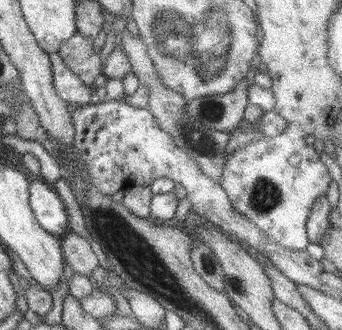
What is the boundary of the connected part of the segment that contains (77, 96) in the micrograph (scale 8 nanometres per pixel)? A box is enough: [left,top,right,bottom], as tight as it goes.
[48,52,91,108]

